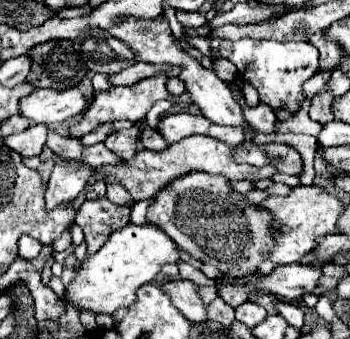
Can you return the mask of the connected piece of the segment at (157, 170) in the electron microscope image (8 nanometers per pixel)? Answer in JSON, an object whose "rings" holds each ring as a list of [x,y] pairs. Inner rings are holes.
{"rings":[[[191,135],[183,141],[169,145],[163,151],[143,149],[143,151],[137,151],[137,155],[131,161],[125,161],[119,165],[103,165],[99,169],[93,169],[93,175],[87,179],[87,185],[93,185],[97,181],[119,183],[133,195],[135,201],[141,201],[141,199],[153,199],[155,193],[159,193],[169,181],[183,177],[189,171],[205,171],[211,175],[221,175],[227,181],[243,181],[243,179],[245,181],[259,181],[259,179],[269,179],[277,173],[271,167],[255,169],[251,165],[239,165],[239,163],[231,161],[231,147],[229,145],[221,145],[221,141],[215,141],[211,137]]]}

